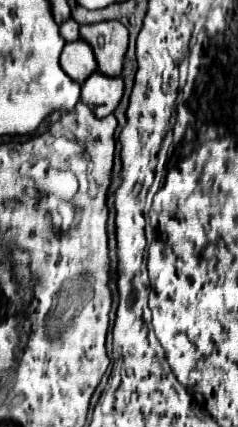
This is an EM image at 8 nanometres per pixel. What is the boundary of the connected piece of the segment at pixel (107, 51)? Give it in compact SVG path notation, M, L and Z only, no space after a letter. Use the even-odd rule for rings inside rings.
M119 21L81 25L79 37L91 45L95 59L99 63L99 71L103 75L107 75L107 77L121 75L129 33ZM99 37L103 37L103 43L99 43Z

